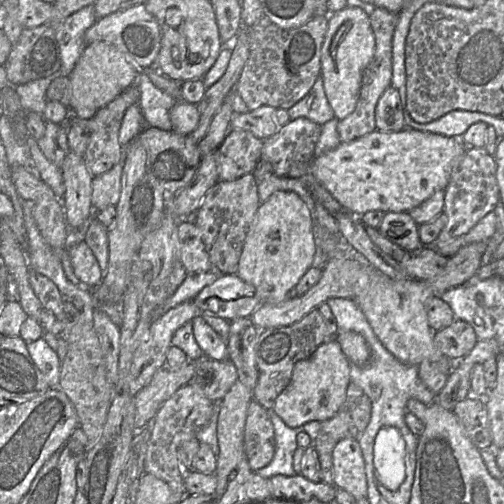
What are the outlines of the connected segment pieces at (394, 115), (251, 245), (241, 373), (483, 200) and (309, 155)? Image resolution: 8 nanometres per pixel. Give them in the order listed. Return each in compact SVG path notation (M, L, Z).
M390 85L381 95L376 106L376 129L400 131L405 128L400 94Z
M275 192L260 205L248 229L236 275L254 287L262 303L280 303L311 267L315 251L307 205L294 192Z
M240 318L230 322L227 340L228 360L237 368L238 380L249 390L253 390L258 381L256 365L256 346L260 330L250 318Z
M467 146L456 161L449 183L445 188L443 212L446 213L448 220L436 242L445 242L469 232L479 220L495 209L500 199L495 156L489 153L486 147Z
M296 118L288 121L276 134L263 140L260 160L272 165L277 177L300 178L310 174L315 158L315 147L320 136L321 125L307 118Z

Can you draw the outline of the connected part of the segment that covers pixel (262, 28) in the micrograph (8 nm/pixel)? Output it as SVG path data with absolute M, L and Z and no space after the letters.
M267 16L248 28L250 55L235 85L249 111L261 106L288 110L312 88L321 73L321 50L328 29L328 16L314 16L304 25L282 29Z

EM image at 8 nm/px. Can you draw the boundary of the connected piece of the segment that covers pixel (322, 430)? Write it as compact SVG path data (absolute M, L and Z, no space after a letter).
M350 383L346 398L338 412L321 422L314 444L320 464L321 482L334 485L332 475L332 452L343 439L358 440L371 418L371 401L362 389Z

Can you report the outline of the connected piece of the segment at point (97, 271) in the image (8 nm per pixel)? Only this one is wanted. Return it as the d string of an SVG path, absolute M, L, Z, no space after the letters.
M84 241L76 244L70 251L74 273L87 289L93 289L102 282L102 272L90 248Z

